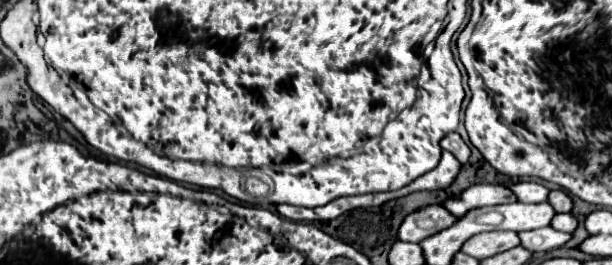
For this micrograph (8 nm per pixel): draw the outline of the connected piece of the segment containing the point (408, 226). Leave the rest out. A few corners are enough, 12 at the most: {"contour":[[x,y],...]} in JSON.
{"contour":[[442,205],[410,213],[400,241],[420,243],[436,231],[452,227],[456,215]]}

